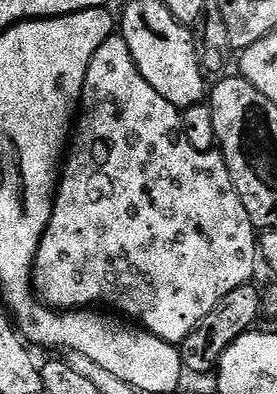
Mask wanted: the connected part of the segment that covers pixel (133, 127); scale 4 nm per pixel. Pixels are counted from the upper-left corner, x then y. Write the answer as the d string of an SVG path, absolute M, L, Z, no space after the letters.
M112 35L97 47L97 55L89 63L89 71L85 75L83 100L73 126L73 136L65 154L65 164L57 181L55 206L51 212L51 222L43 233L39 250L35 256L35 276L33 284L35 292L46 304L56 311L74 311L88 307L106 307L142 328L148 329L157 339L167 341L178 347L183 340L229 295L229 291L237 291L237 287L248 284L255 273L257 265L257 230L249 219L249 211L245 211L245 203L235 194L233 179L229 175L229 167L225 163L222 152L202 153L197 151L185 139L185 131L181 127L182 112L173 103L161 99L149 83L145 83L145 75L137 71L137 63L133 63L133 55L129 51L129 43L125 43L122 35Z

